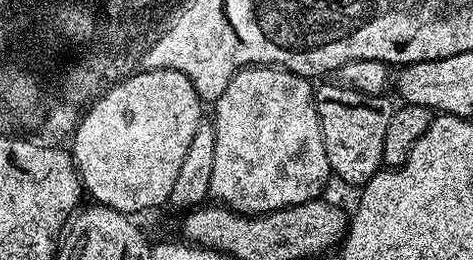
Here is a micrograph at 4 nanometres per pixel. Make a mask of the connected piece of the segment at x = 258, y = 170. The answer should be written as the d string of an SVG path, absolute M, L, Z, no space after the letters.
M258 64L240 68L231 78L227 90L212 101L211 123L215 130L215 162L211 173L210 197L218 204L243 212L247 216L261 216L280 208L290 208L322 195L325 183L331 180L327 162L327 146L323 146L323 130L319 126L315 88L306 77Z

